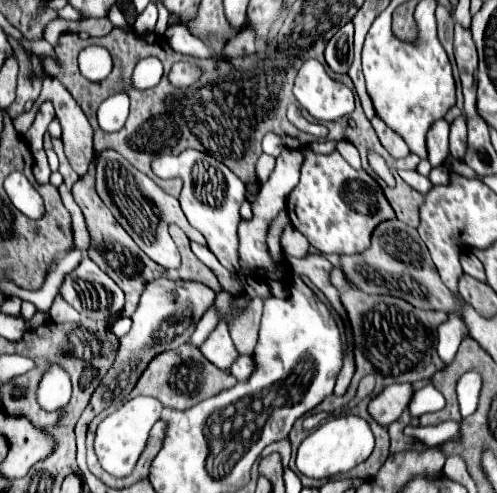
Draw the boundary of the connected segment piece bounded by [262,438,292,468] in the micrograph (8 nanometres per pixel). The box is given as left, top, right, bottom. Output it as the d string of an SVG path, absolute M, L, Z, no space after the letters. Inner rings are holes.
M284 438L284 440L278 440L278 442L274 442L274 444L268 444L268 446L264 448L262 456L268 456L270 452L280 452L280 454L282 454L283 466L286 468L291 458L292 444L290 444L290 440L288 440L288 438Z

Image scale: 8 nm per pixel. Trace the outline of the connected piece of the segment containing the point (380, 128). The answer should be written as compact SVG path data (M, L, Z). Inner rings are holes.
M378 116L372 118L372 126L374 126L374 130L376 130L376 134L378 134L380 142L382 142L382 146L384 146L394 158L404 158L404 156L410 154L410 150L408 150L406 142L402 140L402 136L398 136L392 128L388 128Z

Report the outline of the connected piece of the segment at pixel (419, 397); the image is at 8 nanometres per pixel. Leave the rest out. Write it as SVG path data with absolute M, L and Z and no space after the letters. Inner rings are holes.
M428 384L428 386L424 386L424 388L414 392L408 410L410 410L412 416L422 416L426 412L438 412L444 406L446 406L444 396L432 384Z

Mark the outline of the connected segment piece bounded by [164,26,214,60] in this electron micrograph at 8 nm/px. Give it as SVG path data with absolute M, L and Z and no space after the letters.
M170 26L164 36L168 38L168 44L180 54L186 54L186 56L192 56L198 60L214 58L212 50L202 40L194 38L184 26Z

